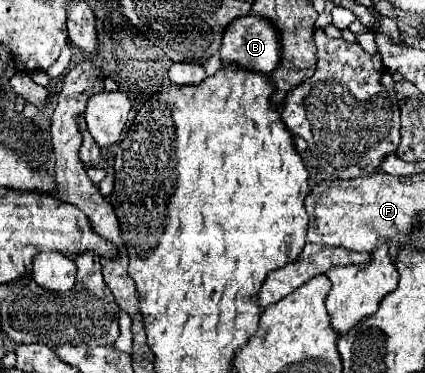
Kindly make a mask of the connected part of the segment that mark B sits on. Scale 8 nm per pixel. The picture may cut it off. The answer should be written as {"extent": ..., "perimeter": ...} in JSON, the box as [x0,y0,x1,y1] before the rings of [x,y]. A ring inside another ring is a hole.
{"extent":[220,16,282,74],"perimeter":[[[244,16],[244,18],[234,20],[224,32],[222,50],[220,50],[222,66],[238,66],[244,70],[268,74],[278,66],[280,54],[282,54],[282,48],[280,48],[278,32],[268,20],[262,20],[256,16]]]}

